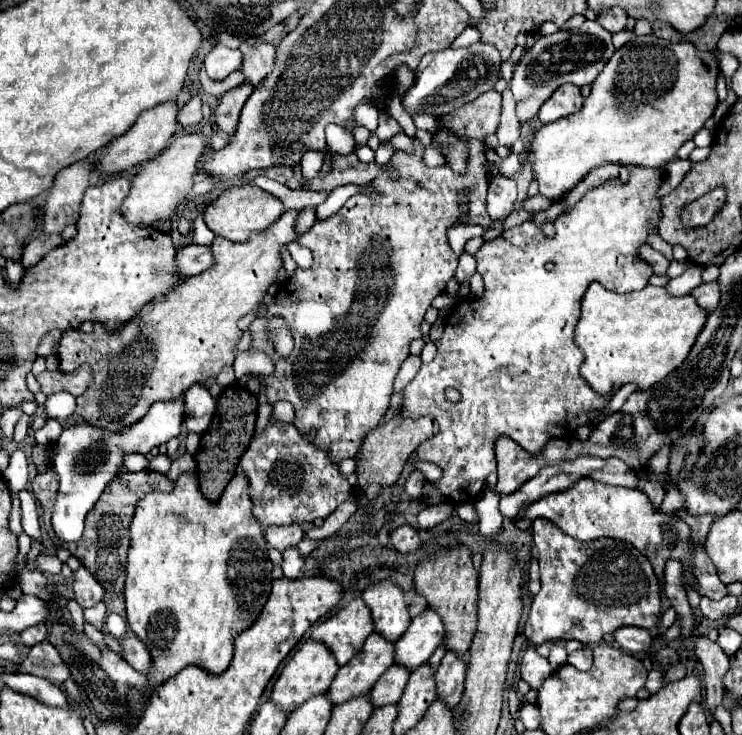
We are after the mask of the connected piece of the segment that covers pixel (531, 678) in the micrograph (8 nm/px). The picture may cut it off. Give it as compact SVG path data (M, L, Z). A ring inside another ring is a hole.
M530 646L524 656L522 656L522 662L520 662L520 672L522 672L522 678L530 684L530 688L540 688L542 682L554 672L550 662L540 656L536 652L534 646Z

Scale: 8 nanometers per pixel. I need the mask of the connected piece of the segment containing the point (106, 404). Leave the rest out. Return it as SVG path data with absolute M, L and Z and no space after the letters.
M286 210L272 226L262 232L252 234L252 238L244 242L230 242L226 238L216 236L210 244L214 266L204 270L202 274L184 278L174 290L146 302L140 308L136 318L130 318L118 330L106 330L102 322L94 322L94 330L90 334L68 330L62 334L58 358L62 372L74 372L82 364L92 366L94 380L90 388L76 398L76 414L84 422L92 422L96 426L120 432L124 426L140 420L150 404L178 400L192 384L202 384L208 378L214 378L222 372L224 366L230 366L236 356L236 344L242 338L242 330L236 328L238 320L250 314L256 306L262 304L268 288L276 282L280 268L284 266L280 248L298 240L296 220L300 210Z

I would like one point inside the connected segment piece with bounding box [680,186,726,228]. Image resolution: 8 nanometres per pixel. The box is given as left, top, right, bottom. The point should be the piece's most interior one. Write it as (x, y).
(699, 213)

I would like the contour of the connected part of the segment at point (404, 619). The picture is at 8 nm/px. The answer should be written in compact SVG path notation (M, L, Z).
M380 580L368 586L362 592L362 598L372 610L374 630L384 638L396 642L410 624L408 604L404 602L404 590L392 580Z

